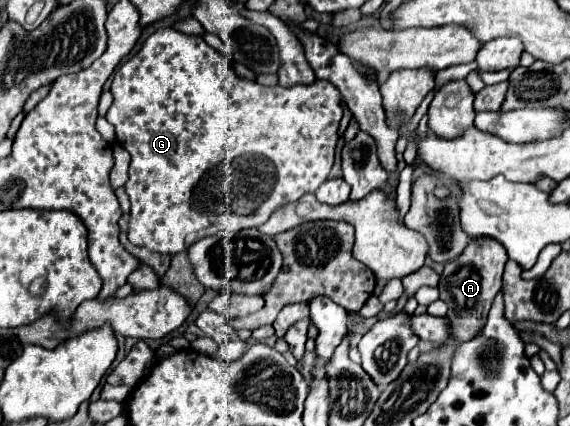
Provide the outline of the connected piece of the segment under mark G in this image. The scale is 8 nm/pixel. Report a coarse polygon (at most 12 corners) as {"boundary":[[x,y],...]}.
{"boundary":[[155,31],[111,85],[129,241],[265,223],[333,167],[341,93]]}

